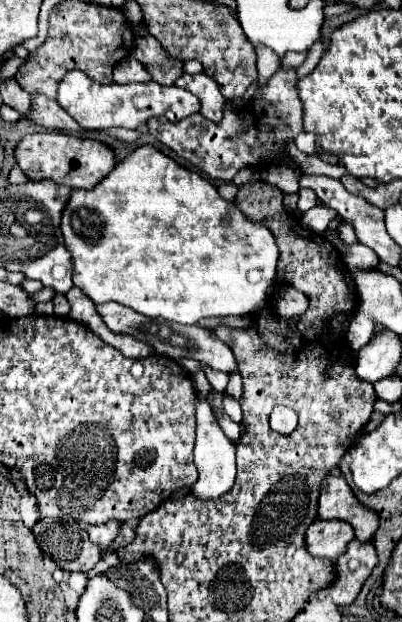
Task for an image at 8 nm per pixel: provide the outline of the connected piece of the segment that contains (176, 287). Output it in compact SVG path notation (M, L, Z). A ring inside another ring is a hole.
M143 145L139 149L135 149L131 155L127 155L121 163L115 165L115 169L91 191L83 191L83 189L75 189L71 193L69 205L65 207L63 219L61 219L61 231L65 237L65 247L73 253L73 283L83 289L97 305L99 303L121 303L125 307L131 307L133 311L145 315L145 317L163 317L167 321L177 321L183 325L195 325L201 319L207 317L221 317L221 315L257 315L261 313L275 289L275 275L277 275L277 261L279 261L279 249L275 239L271 239L271 231L263 225L263 223L255 223L249 221L241 209L237 209L235 203L225 201L219 193L217 187L201 177L195 171L189 171L185 167L181 167L179 163L175 163L171 157L163 155L161 151L157 151L151 145ZM225 219L231 219L229 223L225 223Z

